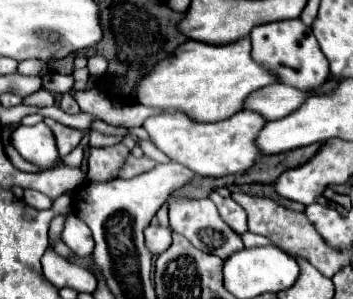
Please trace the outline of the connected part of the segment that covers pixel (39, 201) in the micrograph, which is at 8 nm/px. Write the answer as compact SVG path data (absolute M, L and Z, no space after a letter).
M27 188L27 190L25 190L23 200L25 200L29 206L37 208L37 210L47 210L47 208L51 208L51 206L53 206L53 200L51 200L49 196L45 196L43 192L31 190L31 188Z

